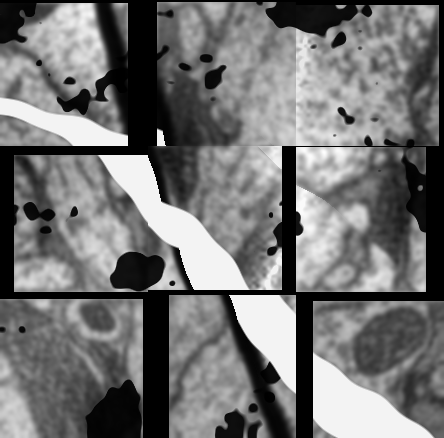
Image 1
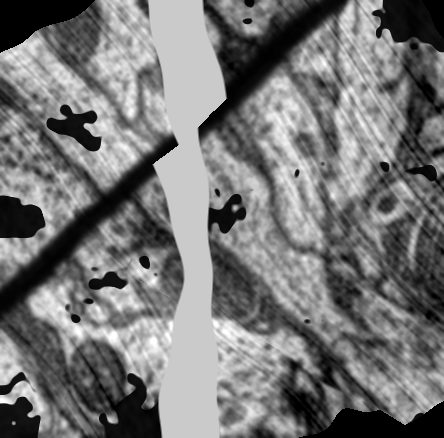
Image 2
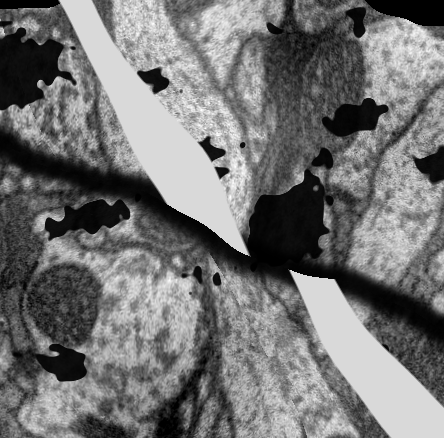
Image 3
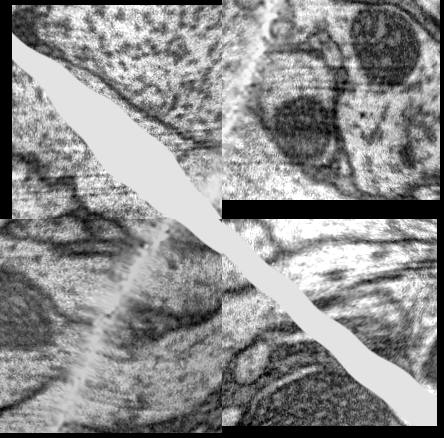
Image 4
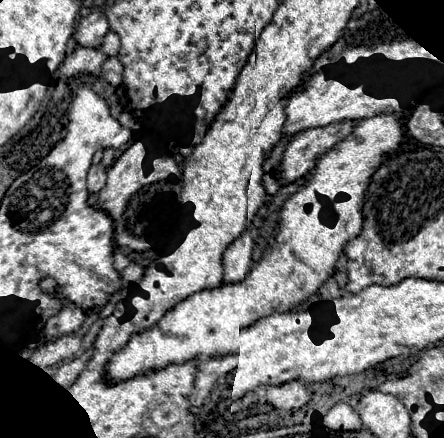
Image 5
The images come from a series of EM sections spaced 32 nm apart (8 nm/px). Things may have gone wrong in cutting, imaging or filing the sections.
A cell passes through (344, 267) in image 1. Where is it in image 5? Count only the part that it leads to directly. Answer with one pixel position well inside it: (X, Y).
(96, 176)

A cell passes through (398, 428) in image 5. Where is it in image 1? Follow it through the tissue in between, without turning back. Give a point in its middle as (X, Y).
(52, 275)

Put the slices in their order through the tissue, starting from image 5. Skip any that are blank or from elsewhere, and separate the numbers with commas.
5, 4, 2, 3, 1

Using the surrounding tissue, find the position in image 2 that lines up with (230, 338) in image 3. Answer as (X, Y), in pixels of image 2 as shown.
(341, 343)

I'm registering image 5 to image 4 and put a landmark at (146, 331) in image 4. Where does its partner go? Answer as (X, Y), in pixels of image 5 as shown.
(343, 289)

